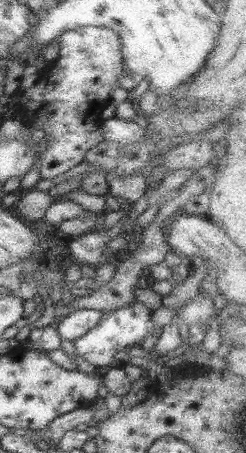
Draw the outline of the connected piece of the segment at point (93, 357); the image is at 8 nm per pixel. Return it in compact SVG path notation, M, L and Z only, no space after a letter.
M137 300L132 301L125 307L102 312L101 321L87 334L73 342L77 356L83 357L100 370L112 366L114 363L113 356L118 352L129 349L136 343L143 342L145 338L153 336L153 334L161 336L163 327L151 322L153 312L143 302Z

